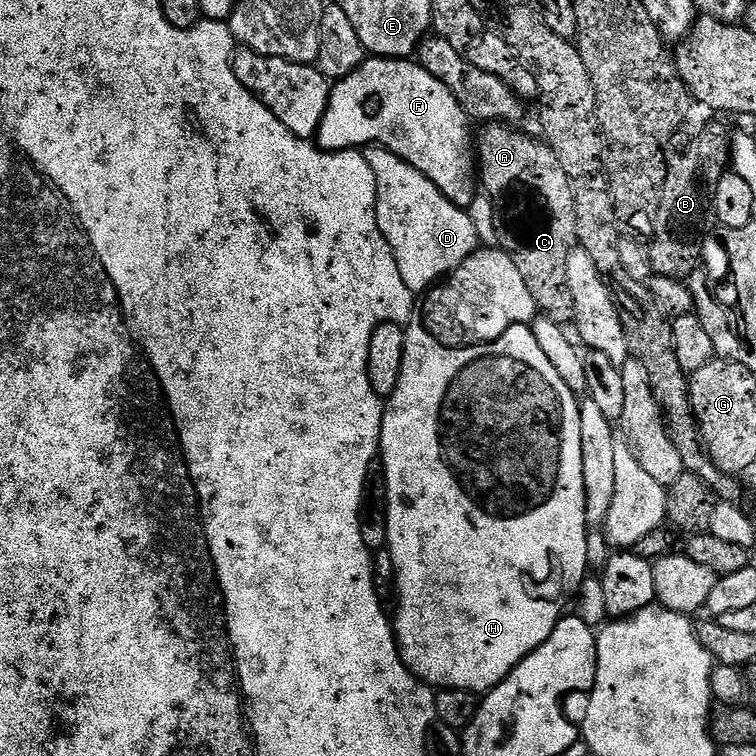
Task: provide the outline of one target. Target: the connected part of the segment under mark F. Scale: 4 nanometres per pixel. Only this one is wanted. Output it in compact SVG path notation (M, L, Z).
M368 58L349 76L335 81L328 93L328 109L320 123L318 144L325 152L360 150L365 146L388 148L414 170L426 174L451 204L471 209L478 192L478 168L474 163L474 136L468 133L469 116L446 85L438 82L418 62L408 58Z

